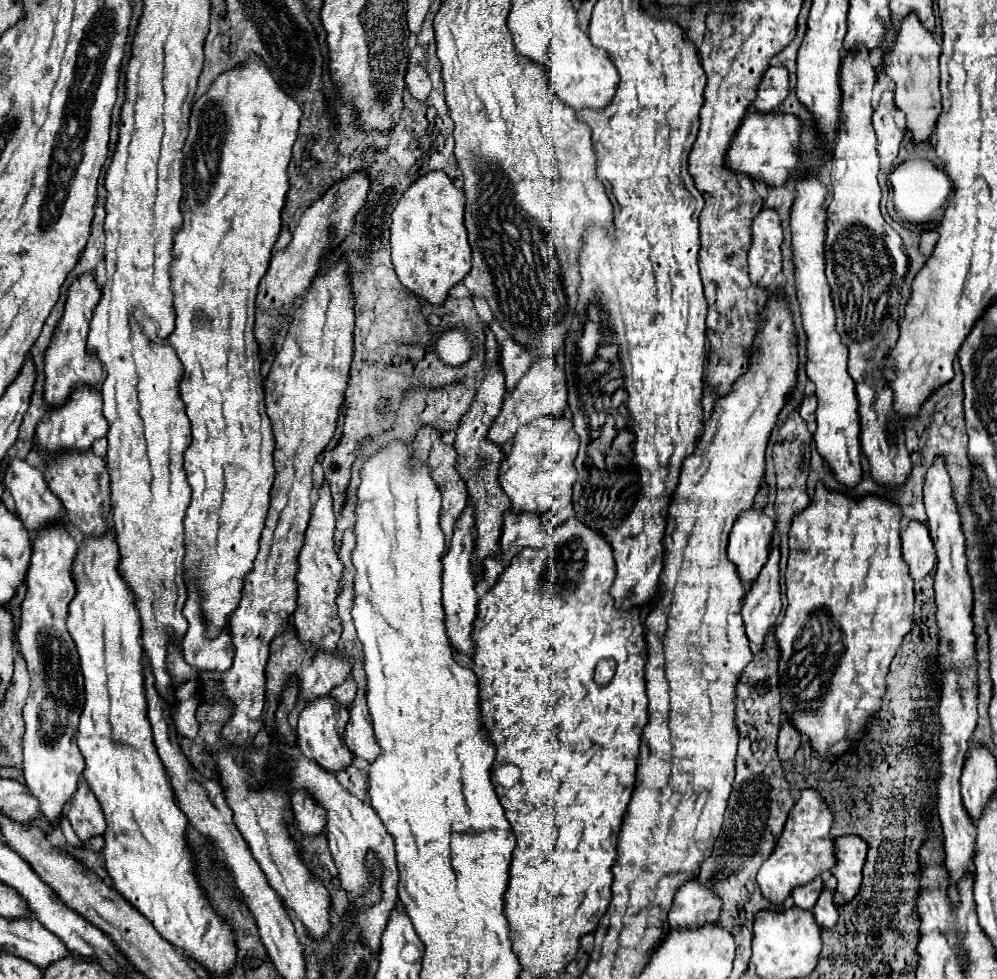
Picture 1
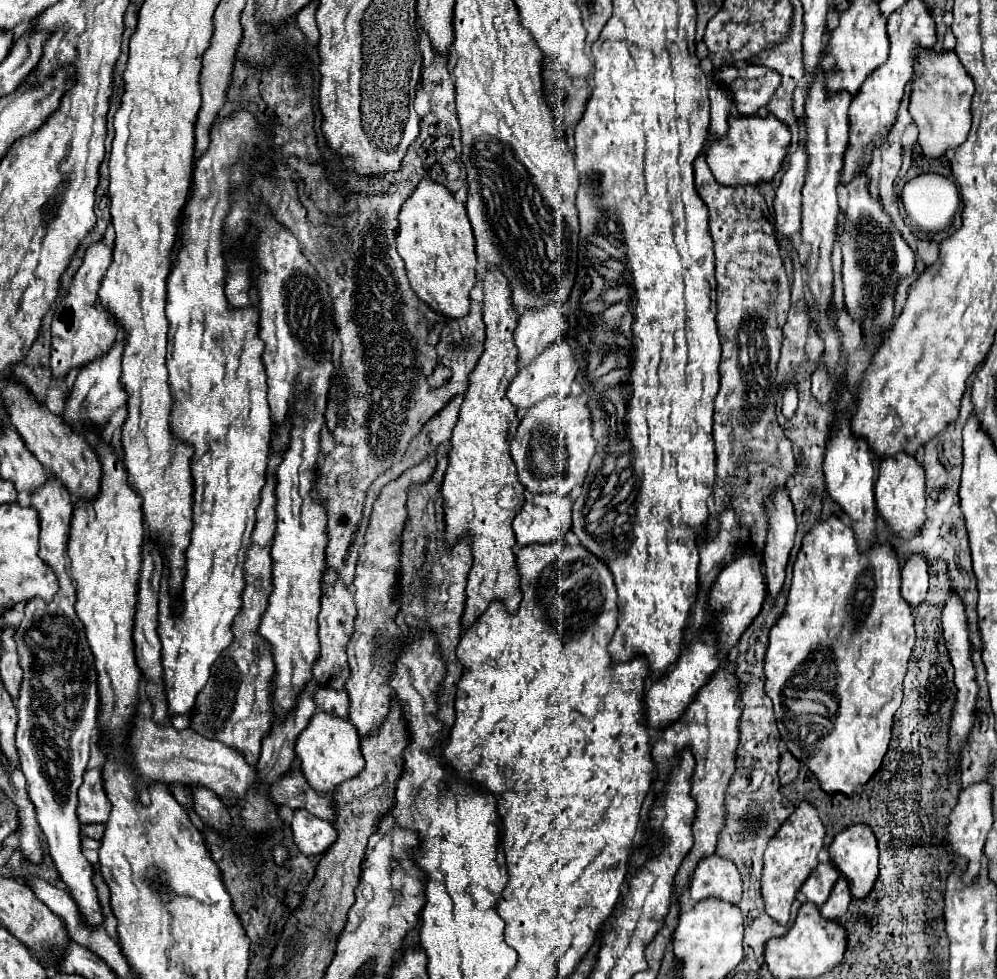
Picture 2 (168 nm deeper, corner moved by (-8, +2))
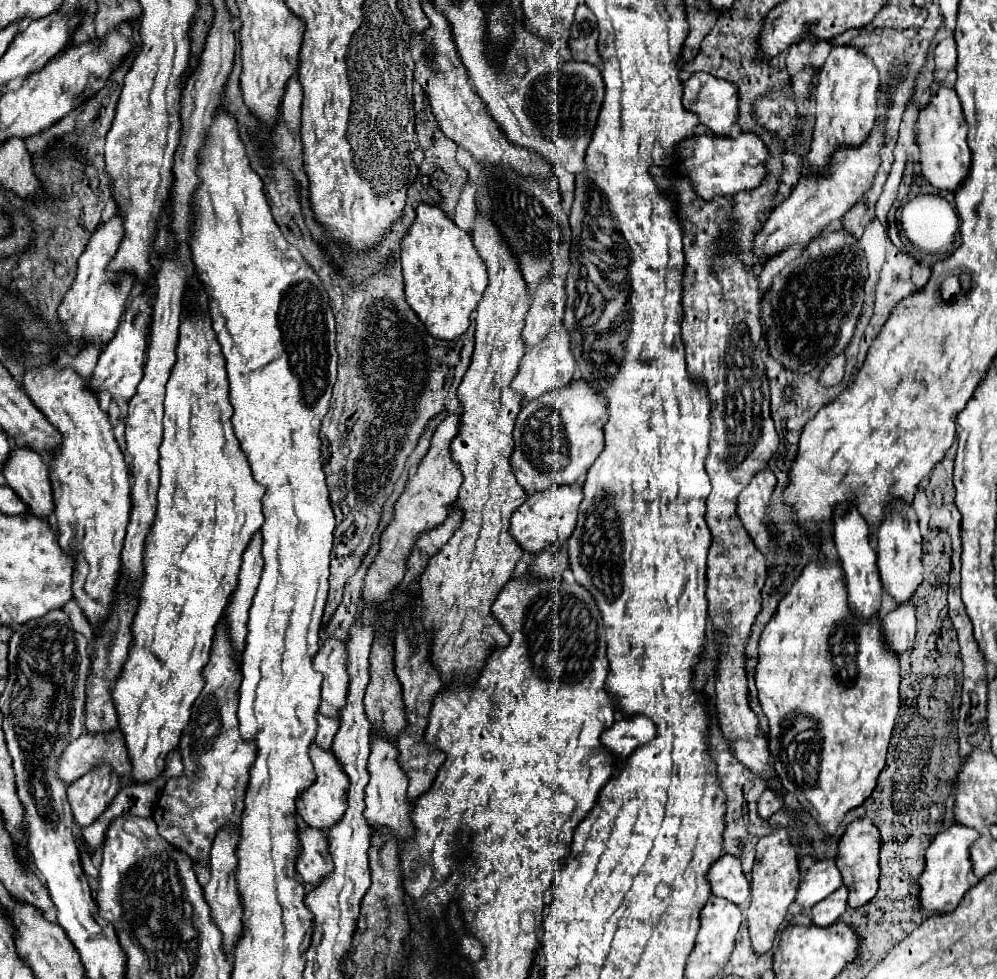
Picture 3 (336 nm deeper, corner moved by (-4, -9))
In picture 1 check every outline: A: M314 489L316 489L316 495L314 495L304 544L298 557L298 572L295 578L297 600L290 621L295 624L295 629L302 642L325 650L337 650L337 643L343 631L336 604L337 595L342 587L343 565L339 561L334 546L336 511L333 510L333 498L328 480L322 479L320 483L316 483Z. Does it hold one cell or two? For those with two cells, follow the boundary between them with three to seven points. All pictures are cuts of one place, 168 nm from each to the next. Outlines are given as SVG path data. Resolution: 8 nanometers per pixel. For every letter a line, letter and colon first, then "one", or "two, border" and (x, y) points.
A: one

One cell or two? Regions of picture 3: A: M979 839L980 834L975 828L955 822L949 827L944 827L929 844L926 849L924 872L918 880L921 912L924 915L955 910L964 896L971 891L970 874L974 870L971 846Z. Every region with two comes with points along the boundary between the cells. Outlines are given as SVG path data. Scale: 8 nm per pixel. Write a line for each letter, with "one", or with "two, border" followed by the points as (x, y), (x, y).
A: one

